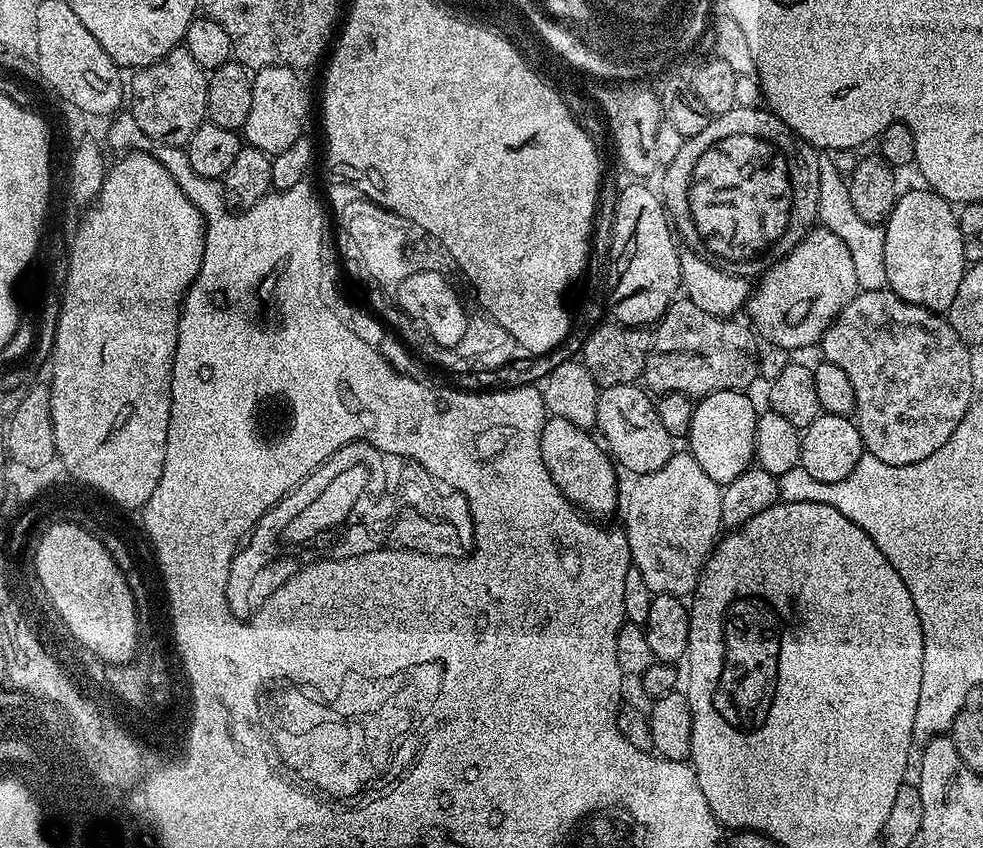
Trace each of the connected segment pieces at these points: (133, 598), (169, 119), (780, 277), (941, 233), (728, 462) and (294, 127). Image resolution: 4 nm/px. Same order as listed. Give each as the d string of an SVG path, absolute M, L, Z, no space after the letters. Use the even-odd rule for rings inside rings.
M54 528L47 537L39 537L36 548L36 580L41 593L49 591L51 595L47 603L60 615L62 623L68 627L75 643L85 653L92 653L97 659L107 664L128 664L136 656L137 651L137 619L138 597L130 590L127 578L122 569L116 565L116 559L106 550L92 532L80 532L76 528Z
M183 47L172 48L158 62L139 69L136 76L130 80L130 111L138 122L142 134L148 136L153 145L169 144L171 148L179 148L187 145L190 134L198 130L200 124L205 123L208 114L208 77L209 73L190 58L190 54Z
M823 226L813 227L802 243L759 277L757 284L760 285L757 288L755 285L748 297L746 312L752 315L755 331L761 337L764 335L769 345L787 350L794 350L799 344L812 344L815 340L817 343L860 291L846 242Z
M927 186L897 195L894 210L883 225L886 238L888 288L910 304L947 313L965 270L966 237L956 221L957 209Z
M718 390L703 397L692 409L692 421L686 437L687 451L714 478L718 485L734 482L739 475L753 467L756 459L756 417L758 408L752 405L744 390Z
M282 66L259 69L252 76L250 114L246 114L242 136L251 147L262 150L267 156L277 156L305 135L304 127L308 124L308 88L300 81L300 76L297 69Z

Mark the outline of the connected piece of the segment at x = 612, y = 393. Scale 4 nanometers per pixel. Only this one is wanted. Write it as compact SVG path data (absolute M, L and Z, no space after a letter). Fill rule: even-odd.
M639 383L615 384L601 391L596 428L613 461L623 471L625 468L632 472L633 477L662 470L662 466L670 462L674 451L674 437L668 433L666 426L662 426L662 418L658 418L656 400Z

